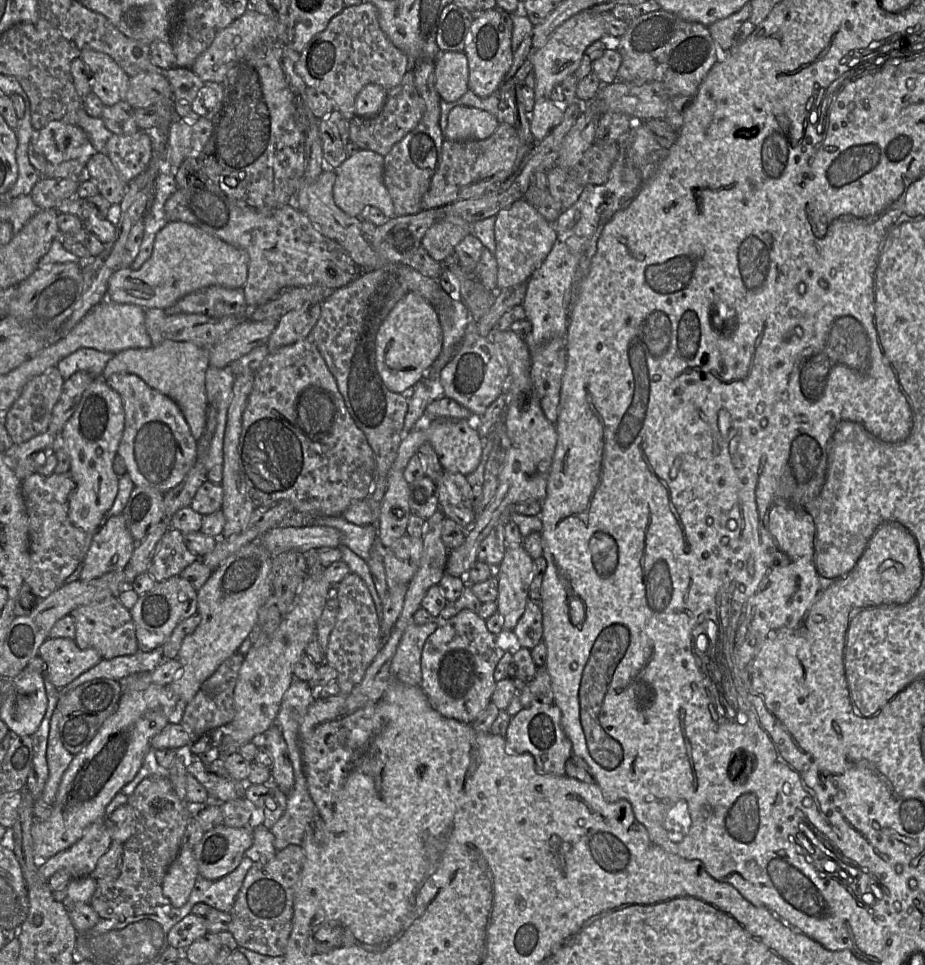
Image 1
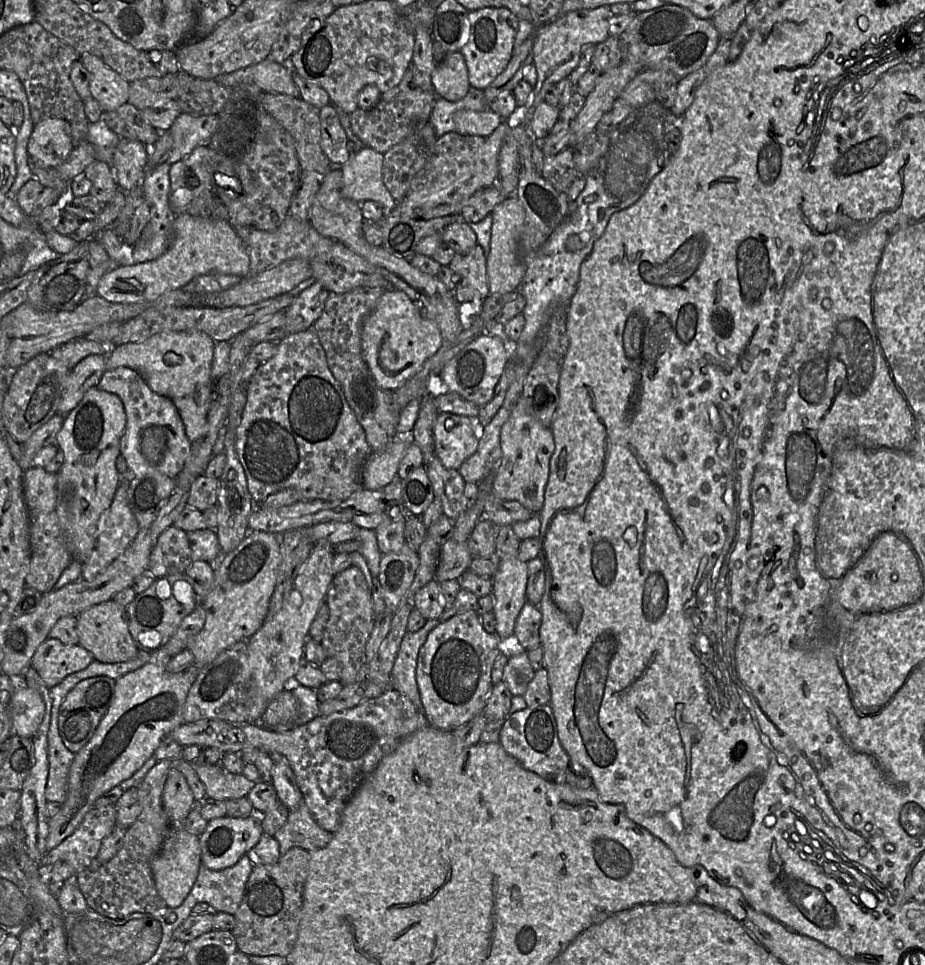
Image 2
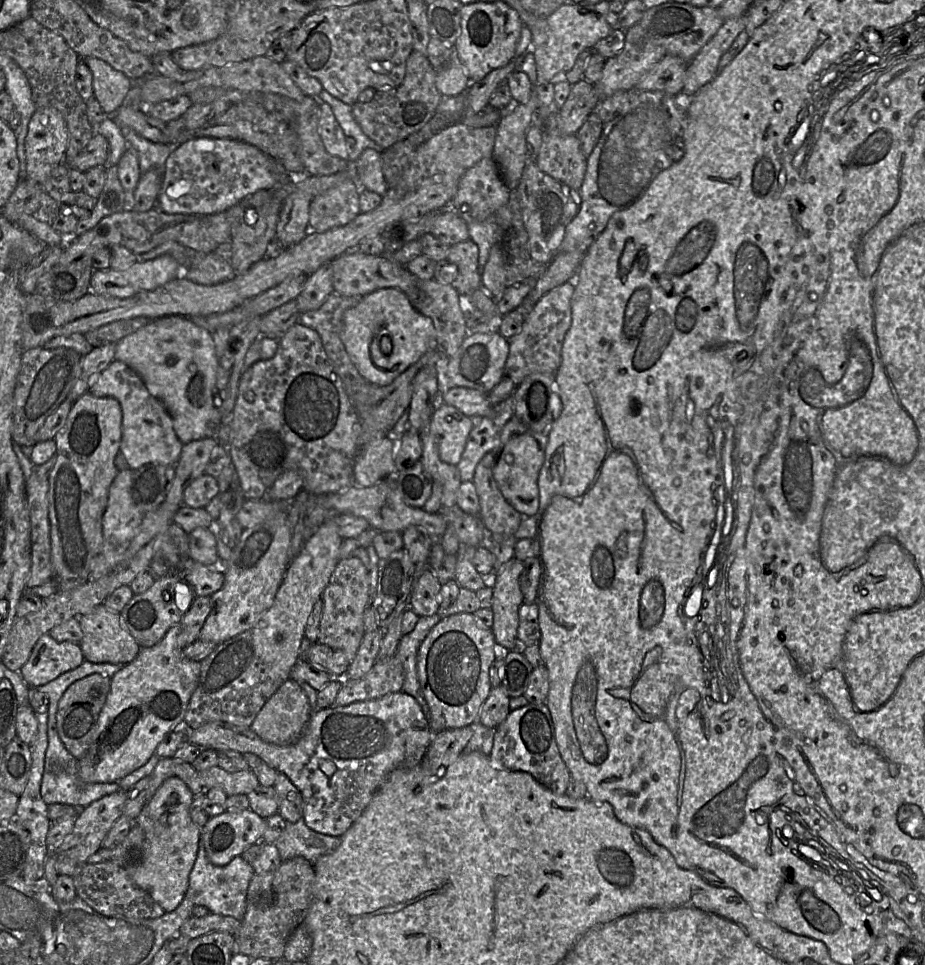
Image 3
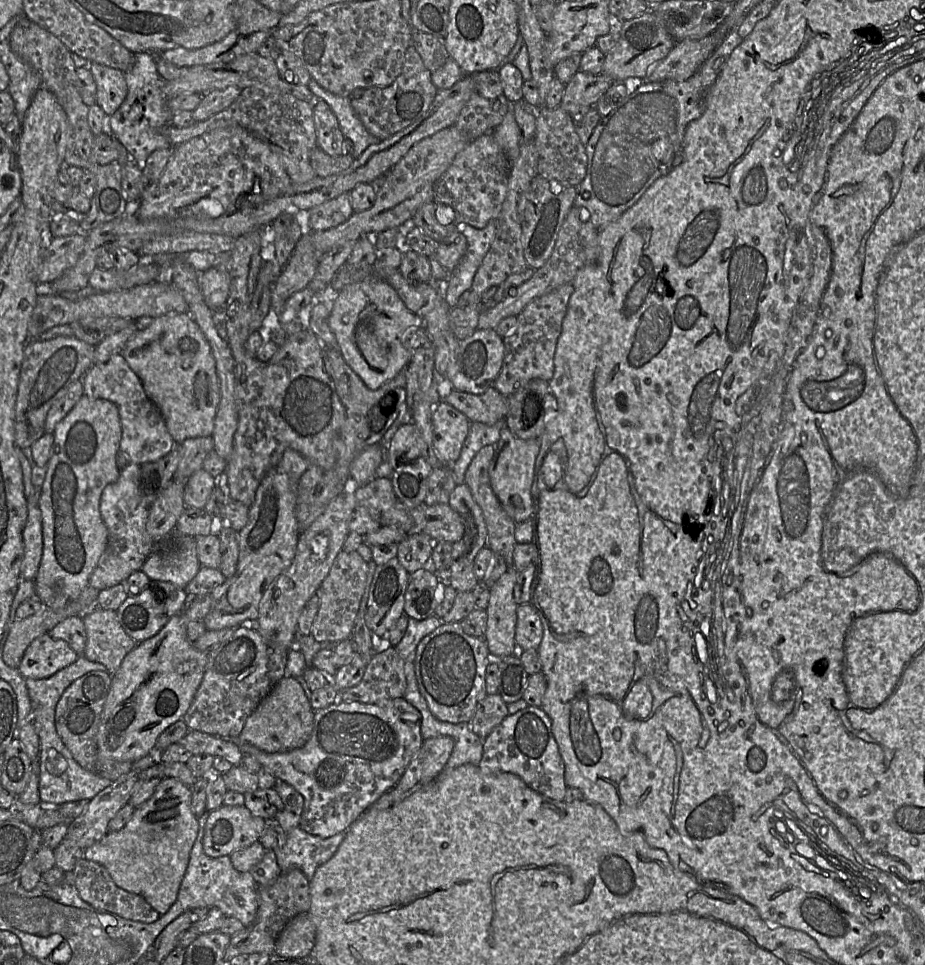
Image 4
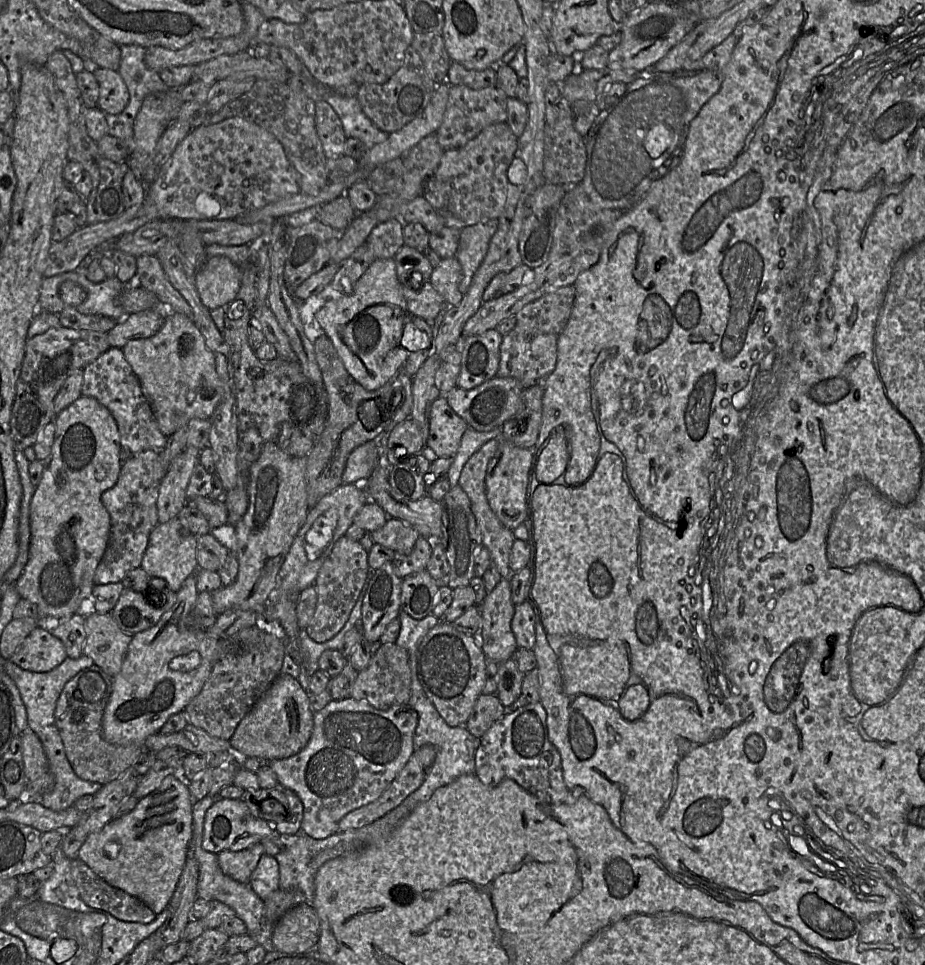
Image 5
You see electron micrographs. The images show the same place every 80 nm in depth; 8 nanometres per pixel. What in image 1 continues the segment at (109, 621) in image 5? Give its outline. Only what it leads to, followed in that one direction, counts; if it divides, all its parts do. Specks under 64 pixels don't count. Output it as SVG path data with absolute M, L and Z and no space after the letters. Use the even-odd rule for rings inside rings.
M114 595L79 606L70 613L75 623L75 643L81 649L95 649L103 659L134 654L138 650L138 644L129 611Z

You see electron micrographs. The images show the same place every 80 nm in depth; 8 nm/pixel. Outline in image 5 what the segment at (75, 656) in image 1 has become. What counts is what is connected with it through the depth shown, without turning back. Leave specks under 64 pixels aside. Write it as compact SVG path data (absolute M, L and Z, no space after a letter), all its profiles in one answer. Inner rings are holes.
M37 626L22 641L10 661L32 672L48 672L67 658L60 639L47 628Z

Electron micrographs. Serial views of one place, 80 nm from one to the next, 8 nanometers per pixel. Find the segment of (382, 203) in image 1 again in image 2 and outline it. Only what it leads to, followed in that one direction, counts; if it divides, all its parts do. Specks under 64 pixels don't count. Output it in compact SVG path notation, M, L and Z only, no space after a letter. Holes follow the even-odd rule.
M365 147L341 166L343 171L343 197L362 203L376 201L383 207L384 216L390 214L397 202L383 182L384 155Z

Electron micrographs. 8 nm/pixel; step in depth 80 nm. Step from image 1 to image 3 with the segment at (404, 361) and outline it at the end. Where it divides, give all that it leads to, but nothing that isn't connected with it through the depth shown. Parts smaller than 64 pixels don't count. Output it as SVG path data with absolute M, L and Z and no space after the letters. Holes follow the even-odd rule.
M394 288L369 293L363 296L355 307L347 310L343 316L340 338L359 374L369 383L379 387L391 384L430 349L436 349L436 331L432 320L415 310L407 296Z

